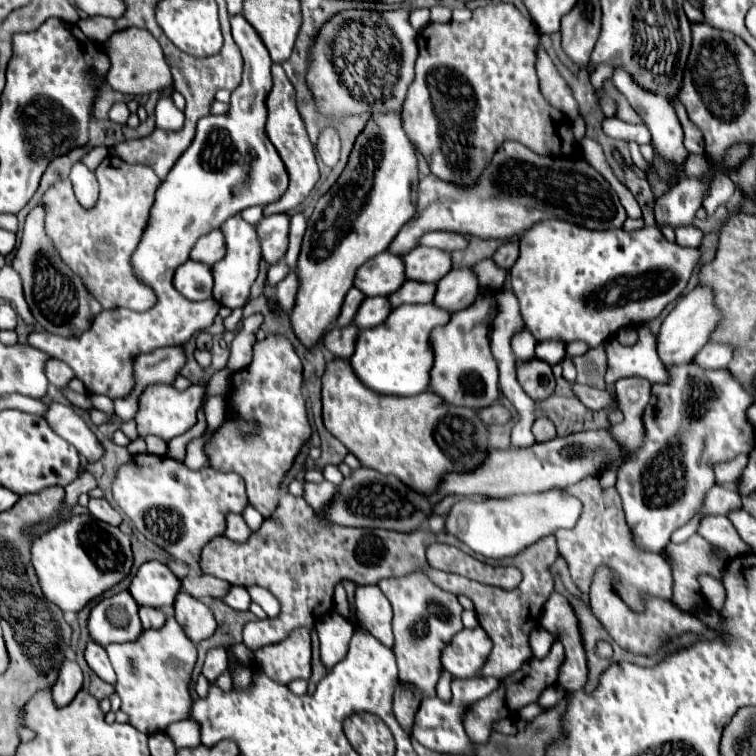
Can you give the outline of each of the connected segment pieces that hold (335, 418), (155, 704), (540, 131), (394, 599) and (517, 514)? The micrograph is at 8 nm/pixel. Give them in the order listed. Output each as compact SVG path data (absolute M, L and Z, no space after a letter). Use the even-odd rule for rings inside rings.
M332 359L326 363L322 375L322 403L326 429L344 443L364 467L382 471L384 475L394 475L406 483L406 487L422 495L434 495L448 473L470 473L478 469L490 451L490 429L474 409L468 411L444 405L432 391L424 391L416 397L376 395L358 381L348 359ZM458 447L474 451L474 455L458 455Z
M172 613L166 615L166 623L160 629L146 629L130 643L114 643L106 647L106 653L118 675L116 693L122 699L120 709L128 715L130 725L152 735L166 731L170 723L190 717L190 677L196 663L196 647Z
M512 3L478 7L466 23L428 23L418 33L416 77L408 87L402 117L406 133L430 163L436 177L458 185L470 185L504 141L518 141L544 155L576 155L574 137L558 135L562 113L546 103L538 87L538 29Z
M424 571L382 579L378 587L394 609L394 655L398 659L400 683L420 691L424 697L436 697L436 683L442 675L442 651L452 637L464 629L462 605L458 597L434 585Z
M548 491L542 495L516 495L506 499L488 499L484 503L458 501L446 515L446 531L466 543L472 551L484 557L502 559L516 555L536 539L554 533L560 527L574 527L580 515L580 503L566 497L562 491Z

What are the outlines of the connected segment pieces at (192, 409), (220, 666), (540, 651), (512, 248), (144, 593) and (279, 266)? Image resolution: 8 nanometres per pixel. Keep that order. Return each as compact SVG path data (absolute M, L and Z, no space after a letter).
M166 383L148 385L138 399L138 413L134 417L140 437L156 435L156 437L162 437L162 439L168 441L176 435L186 433L196 423L196 411L202 403L204 393L206 393L204 385L190 385L185 391L178 391L178 389L174 389L172 385L166 385Z
M214 647L208 651L206 655L206 661L204 661L204 667L202 667L202 675L208 679L208 681L216 681L218 675L222 675L224 671L228 669L228 655L222 647Z
M536 627L530 633L530 649L532 649L532 657L534 659L544 659L550 651L550 645L556 641L556 637L552 637L550 633L546 633L542 627Z
M514 241L514 243L504 243L504 245L500 245L498 251L494 253L494 261L496 261L500 267L510 269L510 267L516 263L518 255L520 255L520 243L518 243L518 241Z
M146 561L130 583L130 595L138 605L166 609L172 607L180 589L180 581L160 561Z
M278 261L278 263L272 265L270 271L268 271L268 283L274 287L282 277L286 277L288 271L290 271L290 269L286 267L286 263L284 263L284 261Z

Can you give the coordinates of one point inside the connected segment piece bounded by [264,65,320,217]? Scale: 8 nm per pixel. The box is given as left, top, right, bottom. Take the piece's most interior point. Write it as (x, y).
(285, 128)

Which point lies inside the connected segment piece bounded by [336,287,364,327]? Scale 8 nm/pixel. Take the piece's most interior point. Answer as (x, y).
(354, 298)

